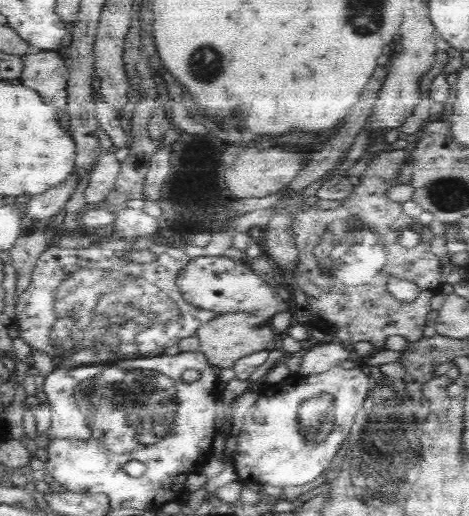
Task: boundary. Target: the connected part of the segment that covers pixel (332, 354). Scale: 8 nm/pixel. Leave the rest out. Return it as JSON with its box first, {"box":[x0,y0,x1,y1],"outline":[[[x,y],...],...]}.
{"box":[297,341,350,376],"outline":[[[337,341],[315,346],[301,354],[301,361],[297,365],[299,376],[321,373],[331,366],[341,364],[349,359],[350,348]]]}

